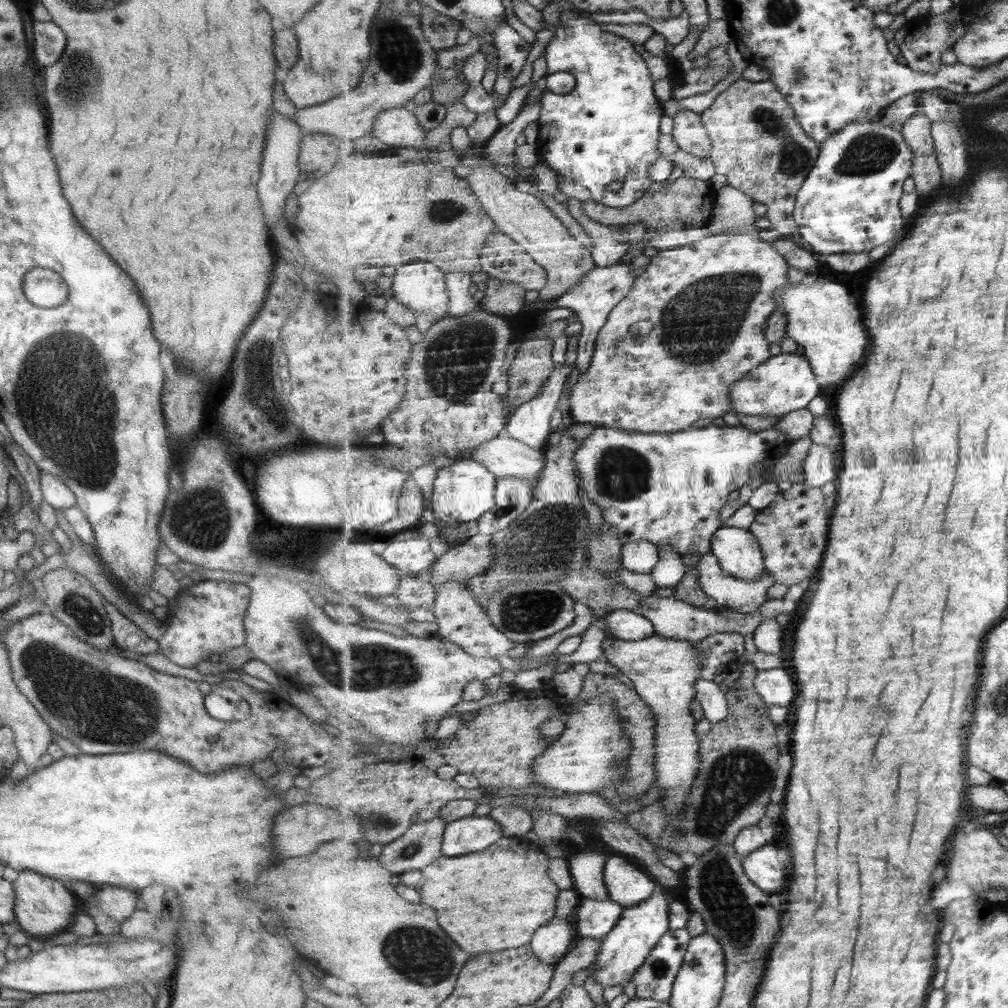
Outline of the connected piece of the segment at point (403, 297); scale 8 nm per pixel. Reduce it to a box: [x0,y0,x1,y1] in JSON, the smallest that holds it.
[393,261,451,321]

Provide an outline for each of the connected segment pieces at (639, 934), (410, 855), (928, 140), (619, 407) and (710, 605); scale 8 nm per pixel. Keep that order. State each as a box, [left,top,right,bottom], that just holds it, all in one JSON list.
[[594,888,674,987],[377,817,448,875],[901,113,935,155],[569,235,789,434],[674,566,721,610]]

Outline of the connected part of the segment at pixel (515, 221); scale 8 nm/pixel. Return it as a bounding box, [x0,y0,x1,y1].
[466,165,596,301]

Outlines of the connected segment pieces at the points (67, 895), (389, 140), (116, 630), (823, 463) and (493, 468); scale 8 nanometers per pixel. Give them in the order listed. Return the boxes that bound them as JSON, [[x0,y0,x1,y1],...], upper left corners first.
[[12,871,79,941],[374,107,427,148],[104,601,159,654],[803,444,837,488],[472,434,546,485]]

